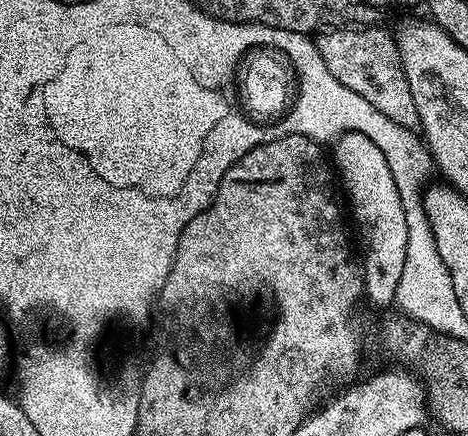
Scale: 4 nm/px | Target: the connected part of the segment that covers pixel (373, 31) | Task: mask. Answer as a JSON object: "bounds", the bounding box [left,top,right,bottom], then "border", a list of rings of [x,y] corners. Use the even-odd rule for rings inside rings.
{"bounds":[316,27,419,129],"border":[[[382,27],[331,29],[317,34],[316,44],[328,71],[332,71],[334,78],[344,83],[348,91],[364,95],[364,99],[368,99],[376,111],[384,111],[392,123],[400,123],[405,129],[419,128],[416,99],[412,99],[408,75],[404,75],[404,63],[393,32],[385,33]]]}

